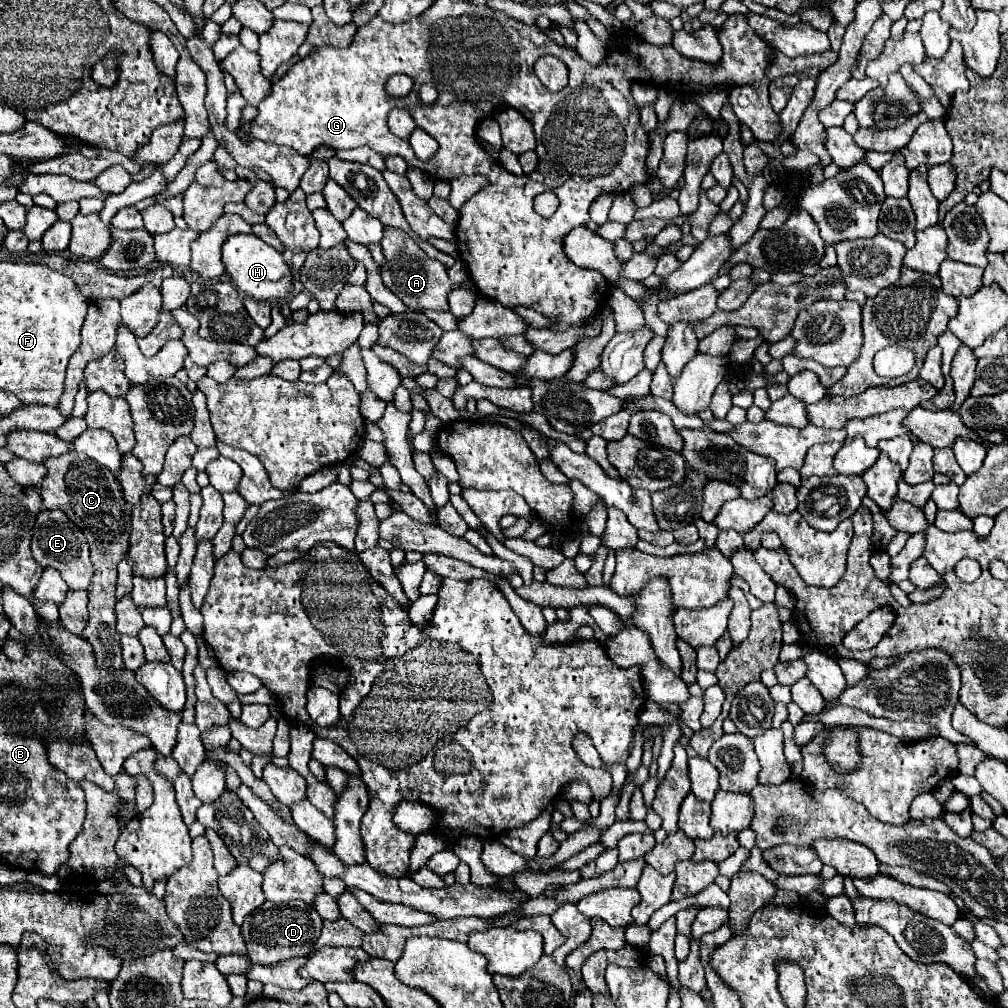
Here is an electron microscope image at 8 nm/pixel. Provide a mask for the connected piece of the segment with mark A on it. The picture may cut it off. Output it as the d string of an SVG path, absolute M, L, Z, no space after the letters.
M395 227L383 229L381 249L385 255L385 261L381 265L381 277L387 289L391 289L411 311L419 311L419 309L447 311L449 309L447 291L453 289L453 283L449 281L447 269L443 263L427 257L405 231Z

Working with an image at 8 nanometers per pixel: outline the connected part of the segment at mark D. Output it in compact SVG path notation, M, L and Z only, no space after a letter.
M265 901L261 909L255 909L253 913L249 913L249 917L245 917L241 933L247 943L251 961L259 965L273 965L277 961L309 953L311 945L317 941L321 933L321 925L323 921L319 913L311 905L305 905L303 901L291 901L289 905L273 905L271 901Z

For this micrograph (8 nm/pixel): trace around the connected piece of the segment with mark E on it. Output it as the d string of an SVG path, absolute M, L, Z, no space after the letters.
M43 509L37 515L37 523L33 529L33 539L31 539L31 553L33 559L43 567L53 567L61 573L61 577L67 581L71 589L87 589L93 577L93 563L89 557L89 545L81 529L73 525L73 521L63 513L63 511L49 511Z

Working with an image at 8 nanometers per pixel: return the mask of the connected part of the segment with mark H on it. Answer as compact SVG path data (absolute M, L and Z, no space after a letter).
M233 235L223 245L223 265L235 287L253 299L283 299L291 287L291 271L281 253L255 235Z

